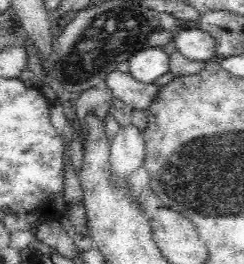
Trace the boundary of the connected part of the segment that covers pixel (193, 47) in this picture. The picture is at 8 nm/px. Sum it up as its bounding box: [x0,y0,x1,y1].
[174,27,215,61]

